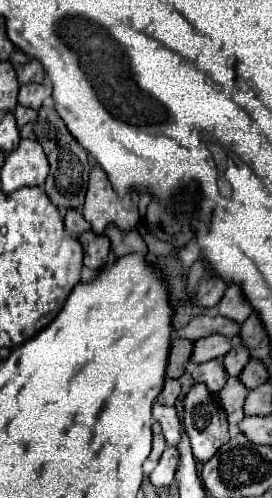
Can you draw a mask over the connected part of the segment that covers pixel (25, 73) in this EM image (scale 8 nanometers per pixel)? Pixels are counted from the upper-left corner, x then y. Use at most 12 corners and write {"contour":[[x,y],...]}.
{"contour":[[38,60],[16,66],[18,80],[42,82],[44,68]]}

